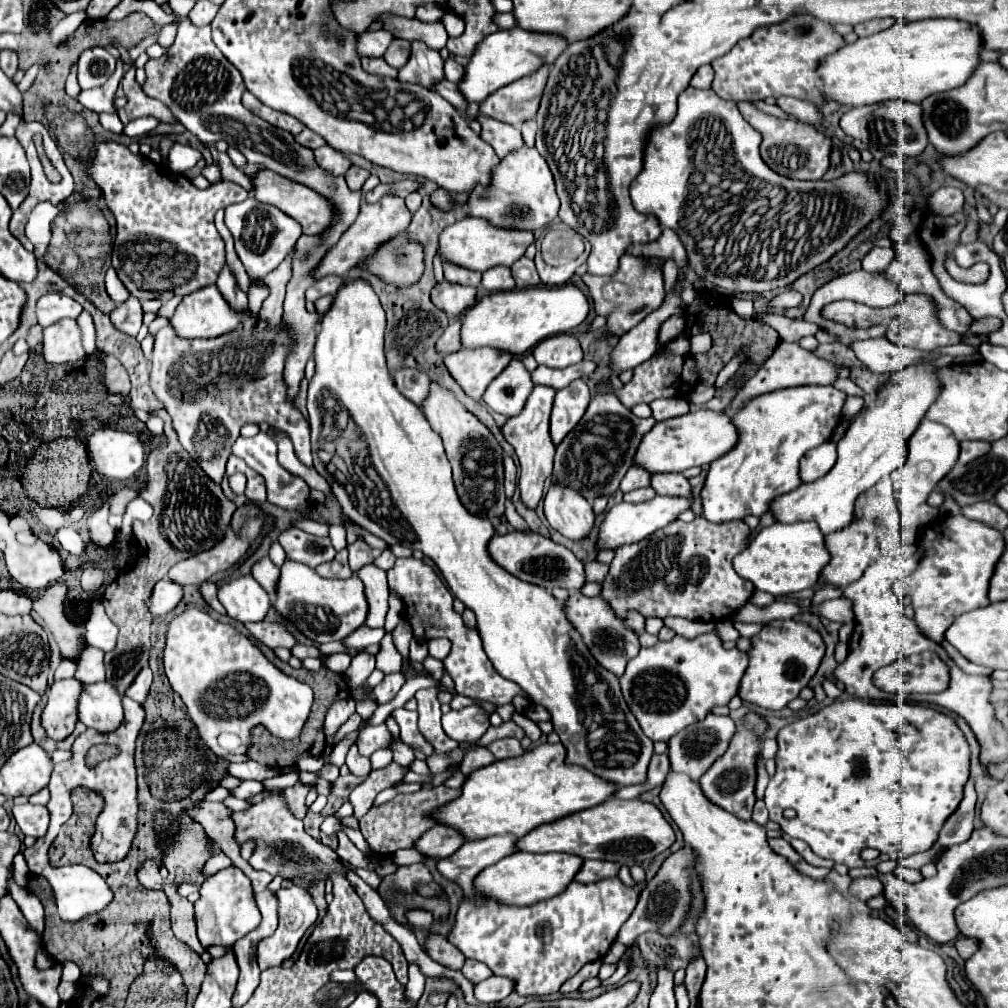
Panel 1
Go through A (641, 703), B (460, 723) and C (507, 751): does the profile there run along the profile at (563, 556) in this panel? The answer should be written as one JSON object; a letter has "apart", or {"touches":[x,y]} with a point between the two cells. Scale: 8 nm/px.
{"A":"apart","B":"apart","C":"apart"}

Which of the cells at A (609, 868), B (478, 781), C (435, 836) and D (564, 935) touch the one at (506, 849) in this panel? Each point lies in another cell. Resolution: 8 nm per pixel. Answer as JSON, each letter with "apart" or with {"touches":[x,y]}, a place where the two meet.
{"A":"apart","B":{"touches":[494,834]},"C":{"touches":[454,852]},"D":{"touches":[469,896]}}

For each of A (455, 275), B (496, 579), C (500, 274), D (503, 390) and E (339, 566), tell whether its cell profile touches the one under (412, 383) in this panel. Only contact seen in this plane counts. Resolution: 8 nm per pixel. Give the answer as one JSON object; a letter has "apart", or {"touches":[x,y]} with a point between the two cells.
{"A":"apart","B":{"touches":[401,392]},"C":"apart","D":"apart","E":"apart"}

